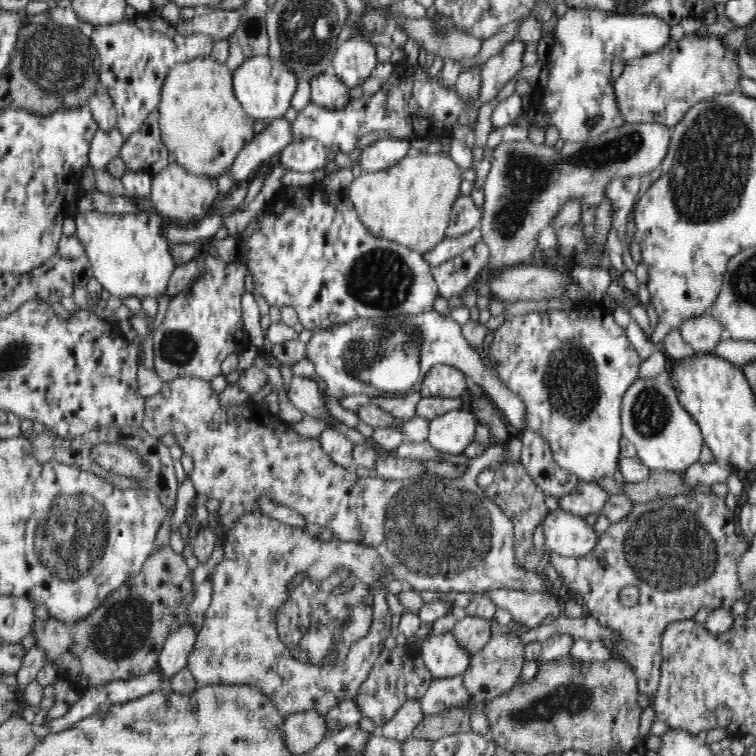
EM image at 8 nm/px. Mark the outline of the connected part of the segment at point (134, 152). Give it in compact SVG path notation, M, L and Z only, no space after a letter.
M158 109L148 115L138 132L125 140L119 154L127 170L145 172L152 178L155 173L167 167L171 159L162 141Z

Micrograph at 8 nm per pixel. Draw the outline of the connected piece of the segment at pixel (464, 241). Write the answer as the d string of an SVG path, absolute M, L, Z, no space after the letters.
M479 226L458 238L446 236L444 240L441 240L441 242L437 244L436 248L432 251L422 253L422 256L429 261L430 267L437 267L439 264L468 250L473 244L481 240L481 236L482 231L480 231Z

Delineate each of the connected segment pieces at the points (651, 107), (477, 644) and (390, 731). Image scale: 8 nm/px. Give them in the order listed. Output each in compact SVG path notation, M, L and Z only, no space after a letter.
M684 35L681 40L669 39L668 44L654 54L624 63L624 70L614 78L618 108L627 123L658 122L672 129L687 110L698 101L719 93L739 92L739 80L744 77L732 52L721 42L722 36Z
M466 616L456 622L451 633L461 648L467 650L471 657L479 650L482 650L488 642L488 638L491 636L490 627L490 622L484 618Z
M406 699L396 714L383 724L378 732L386 738L402 743L410 738L411 732L423 721L426 721L426 716L422 712L420 699Z

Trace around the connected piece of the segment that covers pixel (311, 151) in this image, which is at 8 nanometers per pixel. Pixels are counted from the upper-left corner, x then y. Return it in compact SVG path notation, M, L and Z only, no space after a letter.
M312 138L294 141L280 152L276 160L296 172L313 172L327 164L327 148Z

